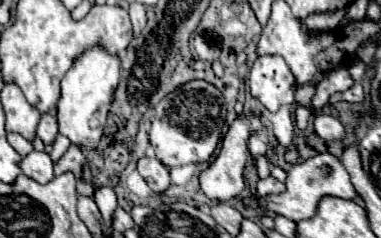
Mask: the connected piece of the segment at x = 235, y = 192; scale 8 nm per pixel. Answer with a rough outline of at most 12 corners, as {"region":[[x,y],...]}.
{"region":[[256,113],[236,117],[218,157],[200,173],[208,199],[244,189],[248,139],[266,129]]}

